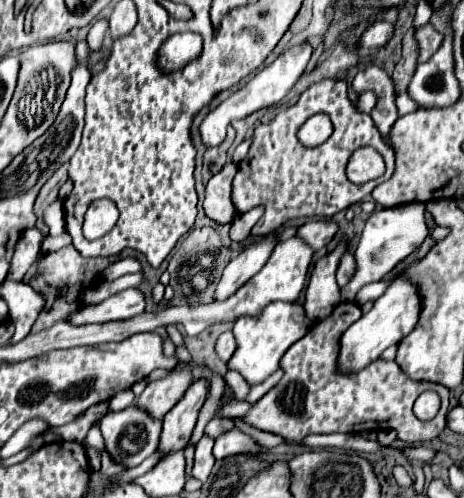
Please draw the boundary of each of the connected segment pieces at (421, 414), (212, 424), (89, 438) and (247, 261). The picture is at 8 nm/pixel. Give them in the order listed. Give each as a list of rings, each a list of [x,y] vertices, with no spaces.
[[[434,391],[423,392],[414,403],[414,414],[418,418],[430,420],[434,418],[439,411],[440,398]]]
[[[214,416],[214,420],[210,420],[210,422],[206,424],[206,434],[208,434],[210,438],[216,438],[218,434],[222,434],[222,432],[226,432],[226,430],[230,430],[230,428],[234,428],[234,424],[232,424],[230,418],[218,418],[218,416]]]
[[[93,426],[86,435],[85,442],[89,447],[93,447],[100,454],[104,449],[104,439],[98,426]]]
[[[278,232],[262,238],[260,242],[248,246],[246,250],[242,250],[236,258],[230,260],[230,264],[226,266],[216,292],[214,292],[214,300],[226,300],[230,298],[242,284],[246,284],[248,278],[252,278],[270,258],[272,246],[278,244]]]

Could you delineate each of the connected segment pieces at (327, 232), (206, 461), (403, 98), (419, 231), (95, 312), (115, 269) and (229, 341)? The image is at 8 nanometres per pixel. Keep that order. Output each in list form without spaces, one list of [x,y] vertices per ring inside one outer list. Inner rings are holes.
[[[318,220],[318,222],[308,222],[304,226],[298,228],[296,236],[302,238],[312,250],[320,250],[324,248],[332,236],[338,232],[338,226],[330,220]]]
[[[206,434],[200,438],[200,442],[196,444],[196,458],[194,458],[194,468],[192,468],[192,476],[198,478],[200,482],[206,482],[212,466],[214,466],[214,456],[212,456],[212,444],[214,440],[210,440]]]
[[[406,92],[396,96],[396,108],[398,108],[398,116],[406,116],[408,112],[416,110],[416,104],[410,100],[410,96]]]
[[[410,202],[402,206],[382,208],[378,212],[372,212],[372,216],[366,220],[360,244],[356,248],[356,264],[358,270],[354,278],[342,288],[342,300],[354,302],[356,292],[368,284],[382,280],[398,262],[402,262],[408,254],[412,254],[428,236],[428,228],[424,222],[424,204],[422,202]]]
[[[138,288],[122,290],[96,306],[88,306],[74,314],[72,324],[92,324],[92,322],[108,322],[108,320],[128,320],[146,310],[146,296]]]
[[[122,258],[120,262],[116,262],[114,266],[110,266],[110,270],[106,270],[106,274],[102,274],[102,280],[116,280],[128,272],[140,272],[142,270],[142,264],[138,258]]]
[[[224,332],[224,334],[218,336],[218,340],[214,344],[214,352],[222,362],[230,360],[230,354],[234,352],[234,336],[232,336],[232,332]]]

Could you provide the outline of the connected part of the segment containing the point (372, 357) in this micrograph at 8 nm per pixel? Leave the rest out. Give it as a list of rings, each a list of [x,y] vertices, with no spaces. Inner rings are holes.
[[[396,278],[390,288],[374,302],[372,310],[364,314],[360,320],[356,320],[340,340],[340,354],[338,354],[338,370],[340,374],[354,374],[366,368],[368,364],[376,362],[380,354],[388,348],[398,344],[406,334],[412,332],[412,328],[418,322],[420,314],[420,296],[412,282],[404,278]]]

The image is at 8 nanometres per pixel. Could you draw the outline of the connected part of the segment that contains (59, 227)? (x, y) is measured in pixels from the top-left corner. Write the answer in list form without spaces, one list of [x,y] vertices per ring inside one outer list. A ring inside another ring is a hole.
[[[56,200],[56,202],[46,210],[44,220],[46,220],[52,236],[58,236],[58,234],[64,232],[64,208],[62,208],[60,200]]]

